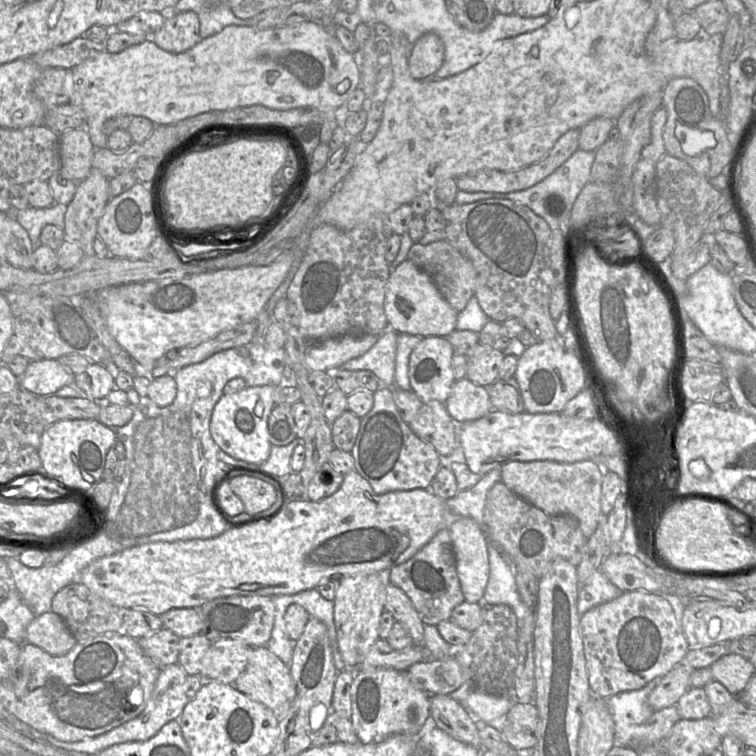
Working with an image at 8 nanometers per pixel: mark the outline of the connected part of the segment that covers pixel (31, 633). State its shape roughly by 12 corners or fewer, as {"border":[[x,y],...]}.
{"border":[[49,611],[30,622],[25,643],[62,656],[77,641]]}

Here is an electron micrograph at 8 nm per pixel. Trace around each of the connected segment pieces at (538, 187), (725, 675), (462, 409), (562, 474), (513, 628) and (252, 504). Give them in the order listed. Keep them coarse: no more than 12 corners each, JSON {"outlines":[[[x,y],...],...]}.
{"outlines":[[[578,149],[552,174],[509,193],[459,190],[461,205],[492,198],[529,207],[564,229],[590,181],[595,151]],[[727,654],[711,664],[714,680],[739,696],[755,668]],[[455,381],[444,405],[457,423],[494,410],[487,388]],[[593,460],[511,461],[501,481],[588,539],[601,511]],[[485,605],[455,658],[473,689],[512,694],[518,619]],[[231,475],[233,493],[250,516],[279,504],[275,488],[266,480]]]}

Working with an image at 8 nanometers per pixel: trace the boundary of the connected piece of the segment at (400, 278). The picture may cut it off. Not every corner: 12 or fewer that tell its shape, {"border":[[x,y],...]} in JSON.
{"border":[[409,259],[390,272],[389,329],[447,337],[459,313]]}

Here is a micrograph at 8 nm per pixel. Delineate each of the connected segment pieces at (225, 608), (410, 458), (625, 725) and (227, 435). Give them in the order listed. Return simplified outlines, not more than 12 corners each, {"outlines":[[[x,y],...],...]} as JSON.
{"outlines":[[[229,596],[199,607],[203,634],[266,646],[270,596]],[[381,386],[355,470],[377,494],[430,489],[440,455]],[[659,680],[605,699],[617,746],[653,714],[648,697]],[[273,385],[220,397],[209,423],[220,450],[267,460]]]}

